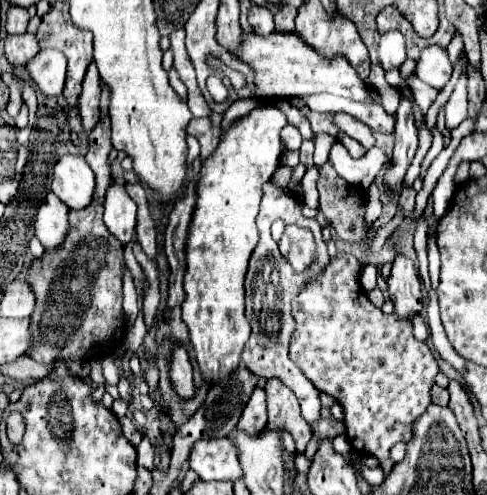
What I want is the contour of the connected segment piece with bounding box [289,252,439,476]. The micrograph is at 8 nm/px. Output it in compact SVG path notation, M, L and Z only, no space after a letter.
M339 252L335 258L331 258L327 270L301 290L291 308L297 328L293 332L289 356L321 392L333 396L341 404L351 448L357 454L371 454L379 458L387 476L393 468L389 450L397 442L409 442L409 438L413 438L413 422L431 404L429 392L435 384L439 368L427 342L413 338L411 322L401 322L397 314L385 314L365 296L359 284L359 270L361 264L355 256Z

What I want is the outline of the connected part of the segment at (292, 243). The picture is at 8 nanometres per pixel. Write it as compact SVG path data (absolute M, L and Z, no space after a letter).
M287 226L279 240L279 250L295 272L305 272L315 262L315 240L313 234L305 228Z

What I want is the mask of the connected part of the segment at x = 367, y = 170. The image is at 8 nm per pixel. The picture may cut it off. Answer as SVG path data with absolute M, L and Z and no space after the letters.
M339 142L331 148L329 160L341 178L361 188L369 188L369 184L377 178L379 170L389 162L389 158L377 146L373 146L363 158L355 160L349 156L347 148Z

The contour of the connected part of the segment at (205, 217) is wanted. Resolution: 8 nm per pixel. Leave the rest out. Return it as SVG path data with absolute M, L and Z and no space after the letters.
M261 106L251 110L247 116L237 120L221 136L217 150L203 162L203 168L197 180L197 208L193 212L187 248L185 248L187 272L183 282L185 302L181 308L183 308L183 322L189 328L189 338L197 354L199 370L209 384L215 384L237 370L245 342L249 340L249 334L251 334L251 326L245 318L243 280L245 280L249 256L259 242L259 230L257 230L255 218L263 196L261 188L265 182L271 180L271 176L279 168L279 156L281 156L279 132L285 124L287 124L285 114L275 106Z

